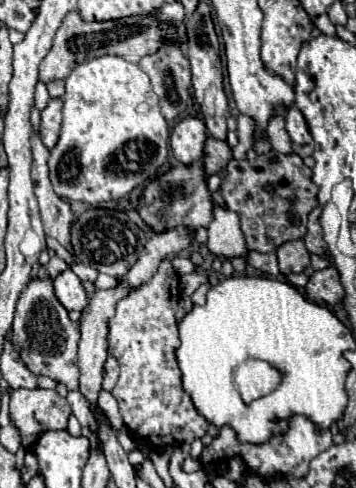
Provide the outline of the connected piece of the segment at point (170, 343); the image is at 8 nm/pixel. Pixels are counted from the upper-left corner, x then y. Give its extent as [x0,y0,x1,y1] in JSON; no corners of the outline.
[108,260,208,450]

